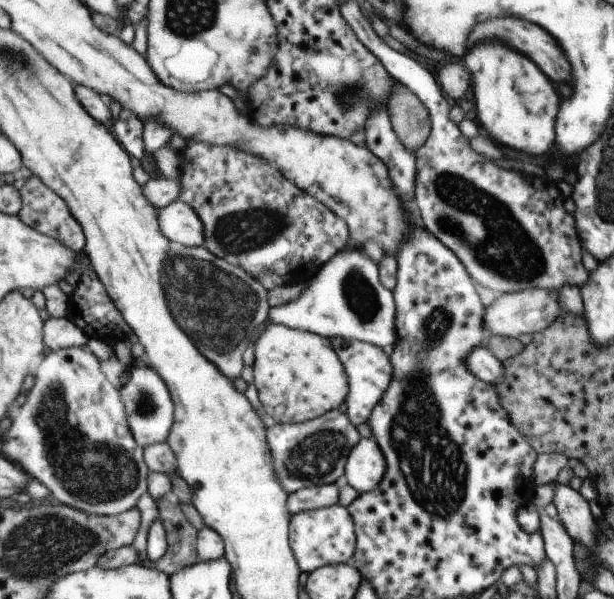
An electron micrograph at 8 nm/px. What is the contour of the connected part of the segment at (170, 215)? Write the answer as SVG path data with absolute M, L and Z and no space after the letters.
M180 198L159 210L159 220L160 229L170 241L188 247L202 247L206 243L199 213Z

